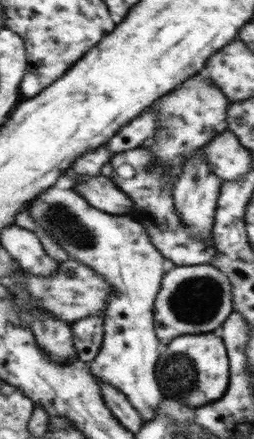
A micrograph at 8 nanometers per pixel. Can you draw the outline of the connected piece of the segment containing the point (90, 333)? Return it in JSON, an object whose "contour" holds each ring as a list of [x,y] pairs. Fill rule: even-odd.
{"contour":[[[94,315],[90,319],[85,318],[71,323],[78,360],[91,362],[98,355],[105,333],[103,315]]]}

